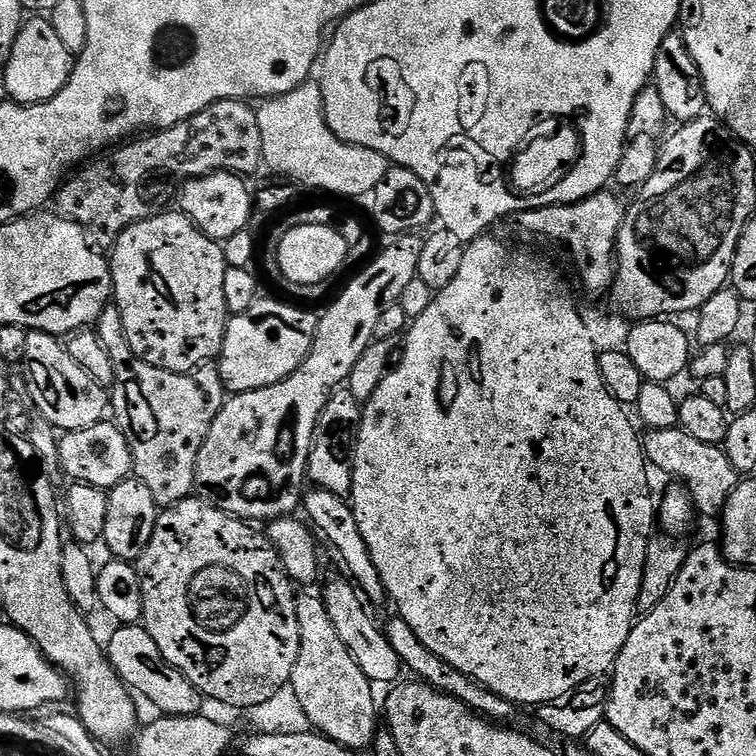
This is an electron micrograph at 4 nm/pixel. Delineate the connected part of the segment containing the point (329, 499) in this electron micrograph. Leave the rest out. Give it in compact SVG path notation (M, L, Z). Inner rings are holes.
M313 487L305 491L302 501L302 512L307 523L321 537L328 539L328 544L334 551L340 552L344 559L344 568L353 584L369 601L384 600L386 593L384 583L378 574L378 566L374 566L374 558L370 558L370 550L366 550L366 538L362 538L362 530L358 530L358 518L354 518L351 503L338 494L330 494L330 490ZM324 535L324 536L323 536ZM372 599L372 600L371 600Z

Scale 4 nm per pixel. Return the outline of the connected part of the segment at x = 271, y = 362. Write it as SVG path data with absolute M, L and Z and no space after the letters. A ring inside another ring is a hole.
M257 299L249 312L232 316L218 357L220 377L229 393L249 392L282 382L310 354L316 340L317 313L295 303Z

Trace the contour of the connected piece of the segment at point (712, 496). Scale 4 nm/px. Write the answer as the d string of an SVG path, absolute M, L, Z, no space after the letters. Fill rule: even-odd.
M653 428L642 436L644 458L653 469L661 468L673 481L679 482L688 489L696 511L701 517L719 517L728 505L738 483L738 473L726 458L723 447L718 444L698 442L698 438L686 434L683 428Z

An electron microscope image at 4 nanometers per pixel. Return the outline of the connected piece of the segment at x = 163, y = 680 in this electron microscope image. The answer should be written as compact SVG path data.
M125 624L115 630L117 632L106 640L106 651L109 662L128 689L137 697L145 696L160 711L157 713L164 716L195 716L201 711L200 691L177 668L170 666L166 658L162 658L162 650L158 650L154 638L150 638L150 634L143 626Z

